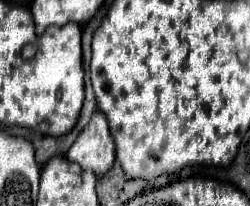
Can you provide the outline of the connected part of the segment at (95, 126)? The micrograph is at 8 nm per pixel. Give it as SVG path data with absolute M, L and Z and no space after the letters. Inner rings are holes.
M96 111L92 121L78 135L74 145L68 151L68 161L78 163L80 167L90 167L96 177L108 173L114 165L114 139L108 129L106 117Z

